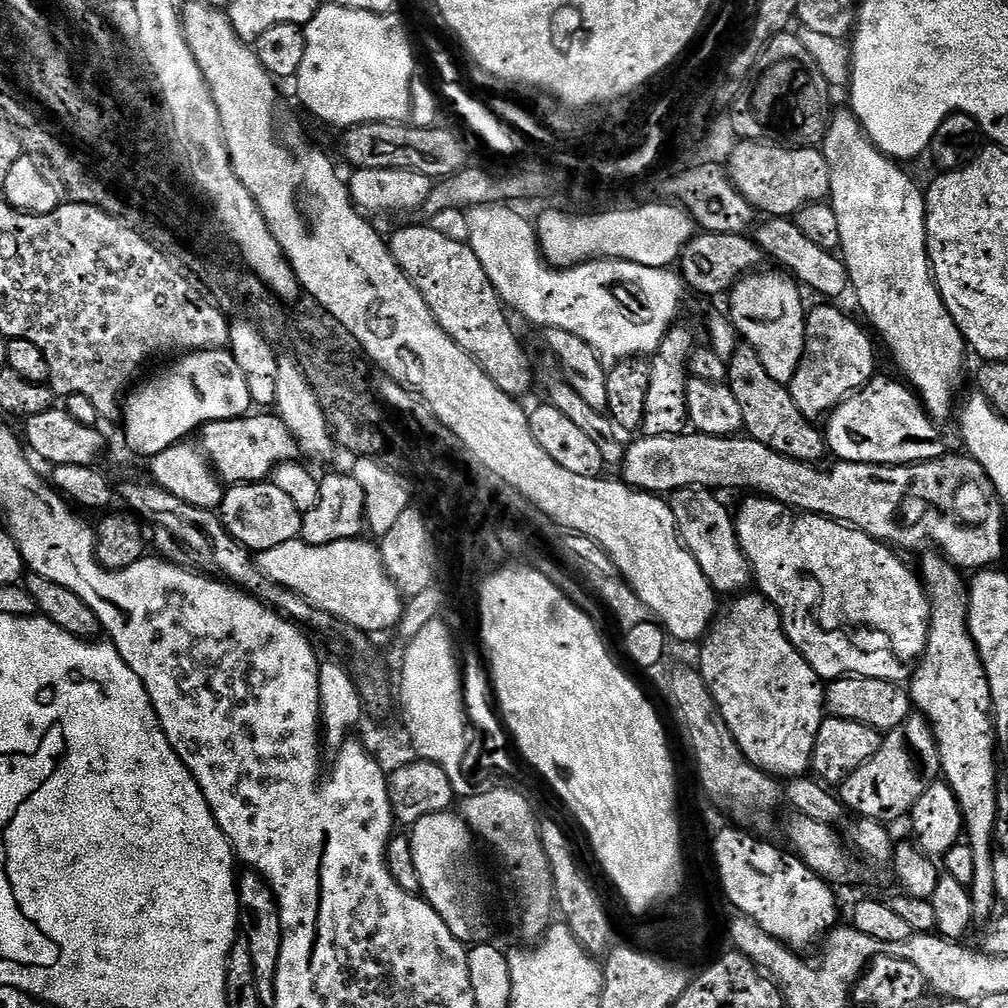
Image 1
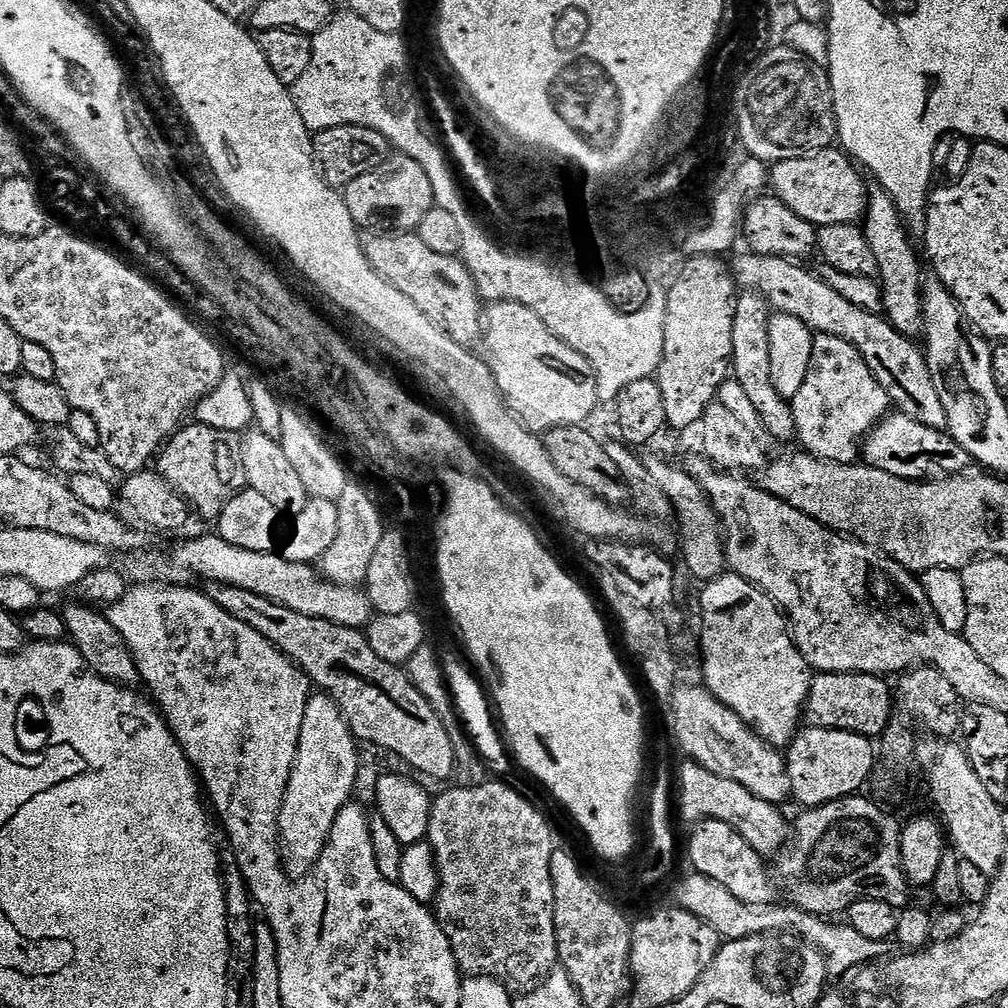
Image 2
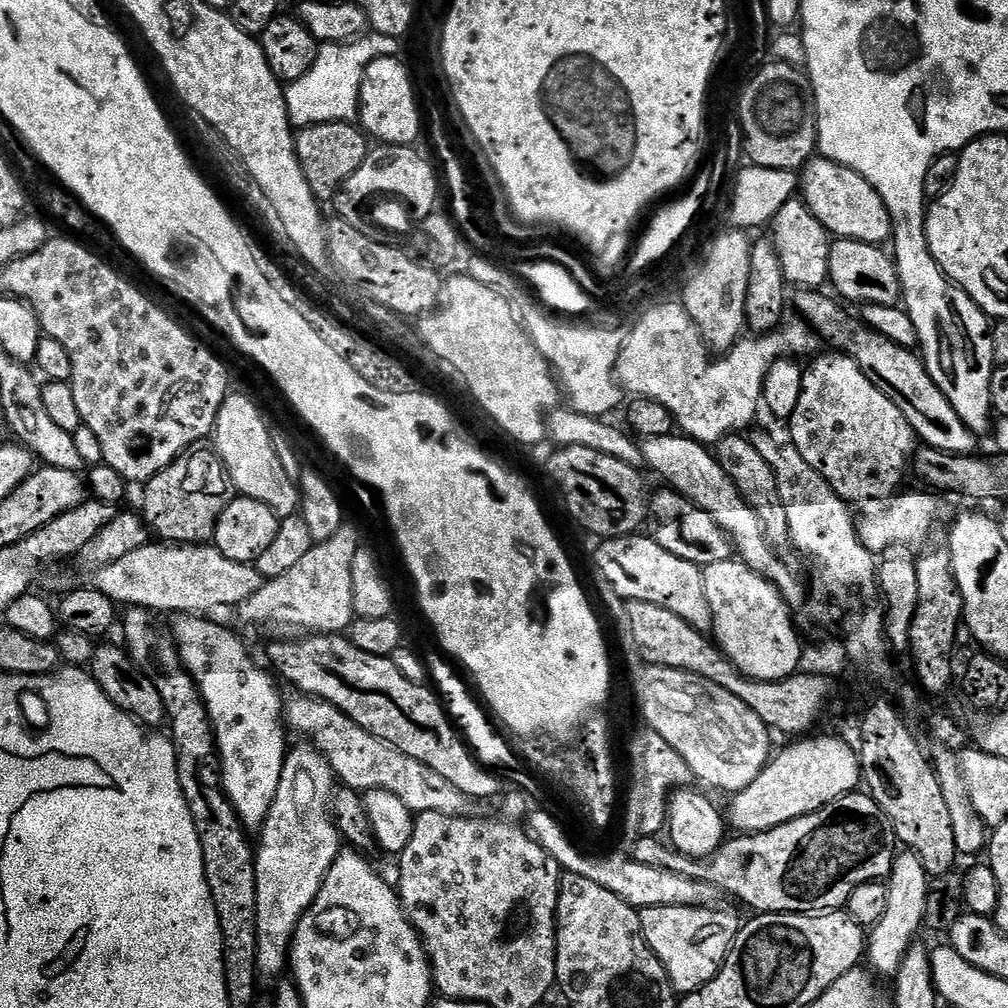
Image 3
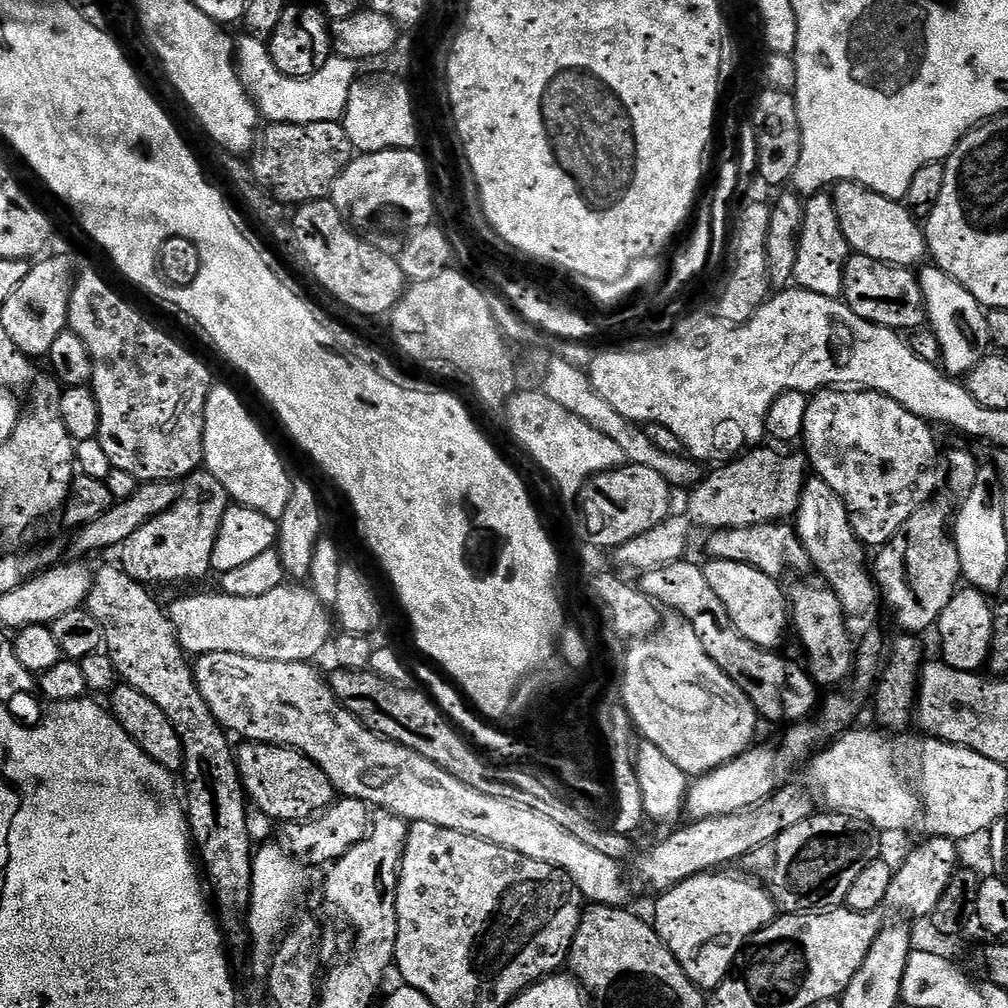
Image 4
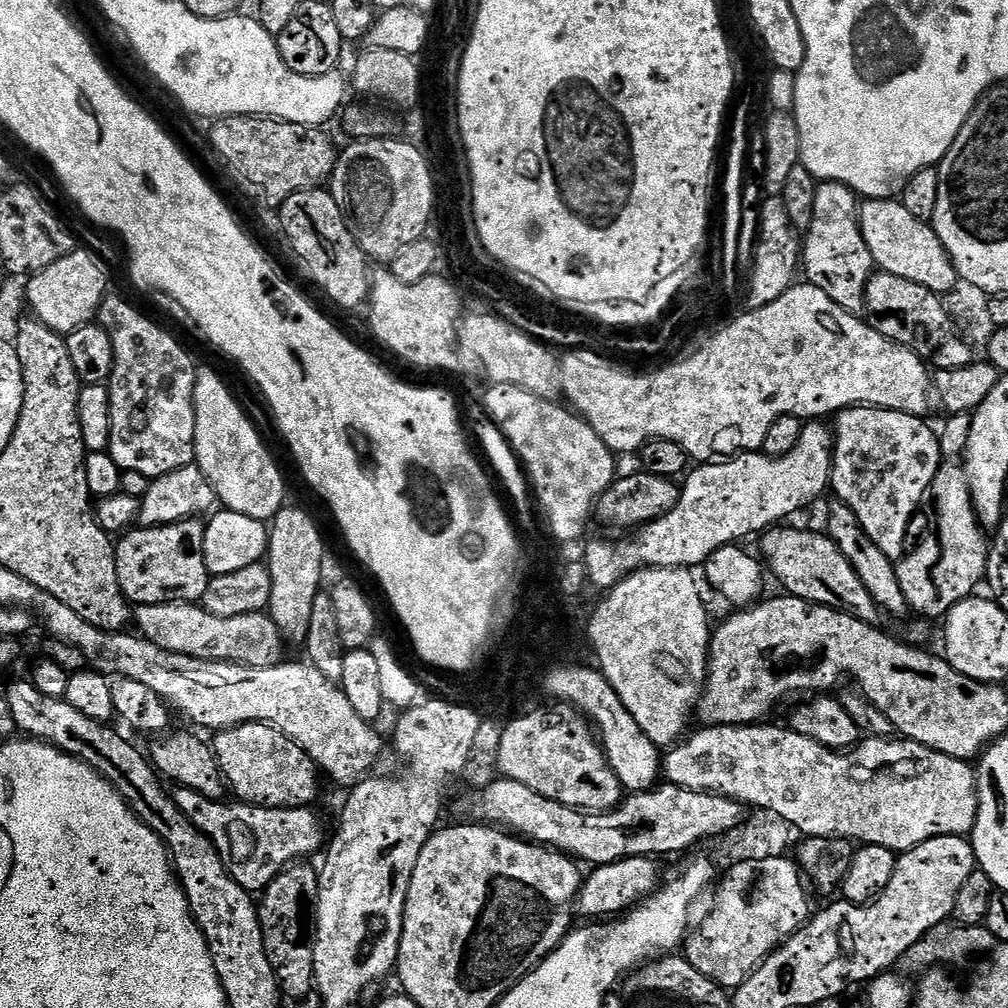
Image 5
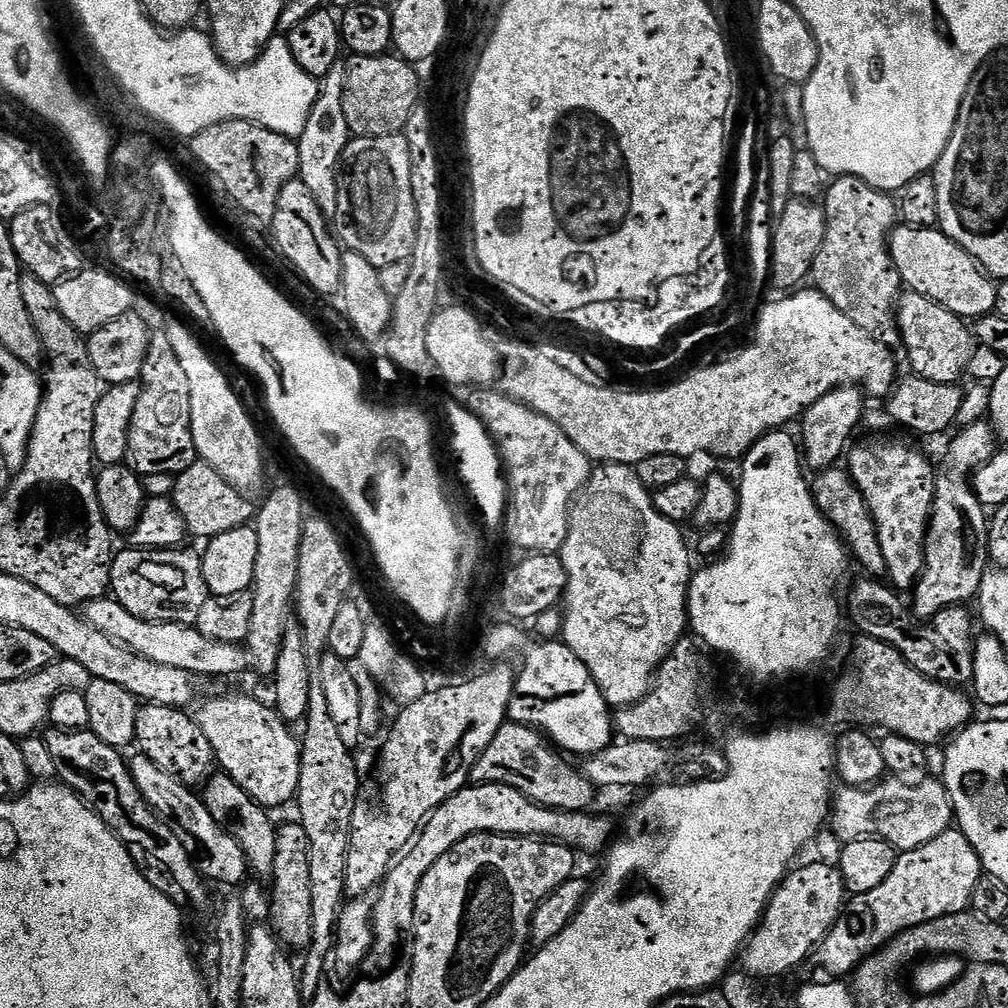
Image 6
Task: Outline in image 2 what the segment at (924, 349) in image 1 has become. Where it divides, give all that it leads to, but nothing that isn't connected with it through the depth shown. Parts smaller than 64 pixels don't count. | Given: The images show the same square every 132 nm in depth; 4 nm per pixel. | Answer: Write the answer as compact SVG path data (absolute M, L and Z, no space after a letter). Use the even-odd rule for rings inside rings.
M882 190L873 191L868 198L868 207L862 217L862 227L874 252L878 283L883 292L883 315L904 336L919 337L924 330L924 298L922 295L922 275L920 260L912 249L904 217L894 206L894 202Z

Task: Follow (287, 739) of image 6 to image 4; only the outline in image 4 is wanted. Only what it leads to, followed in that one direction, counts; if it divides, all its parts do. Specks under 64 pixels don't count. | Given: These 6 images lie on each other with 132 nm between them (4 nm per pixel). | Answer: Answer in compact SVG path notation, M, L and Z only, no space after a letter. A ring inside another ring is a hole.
M241 743L236 752L236 765L244 783L247 799L260 812L279 822L303 822L326 811L337 799L335 786L309 756L281 744Z

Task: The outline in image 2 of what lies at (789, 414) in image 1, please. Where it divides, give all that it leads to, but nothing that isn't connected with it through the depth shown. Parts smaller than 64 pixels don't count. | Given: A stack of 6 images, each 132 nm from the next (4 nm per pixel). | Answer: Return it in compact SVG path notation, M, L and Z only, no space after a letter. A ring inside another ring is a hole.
M741 291L736 297L734 306L734 342L732 343L731 379L738 381L742 390L762 418L767 435L777 436L782 443L793 443L796 440L794 414L790 401L778 390L770 378L770 322L774 309L760 292Z

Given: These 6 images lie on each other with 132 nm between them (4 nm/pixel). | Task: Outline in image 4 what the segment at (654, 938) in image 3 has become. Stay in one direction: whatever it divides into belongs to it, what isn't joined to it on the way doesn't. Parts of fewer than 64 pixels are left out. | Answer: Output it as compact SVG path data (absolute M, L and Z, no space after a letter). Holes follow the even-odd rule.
M709 870L659 893L656 933L701 990L717 988L733 971L752 937L778 915L776 901L767 887L740 876L731 876L728 870Z

